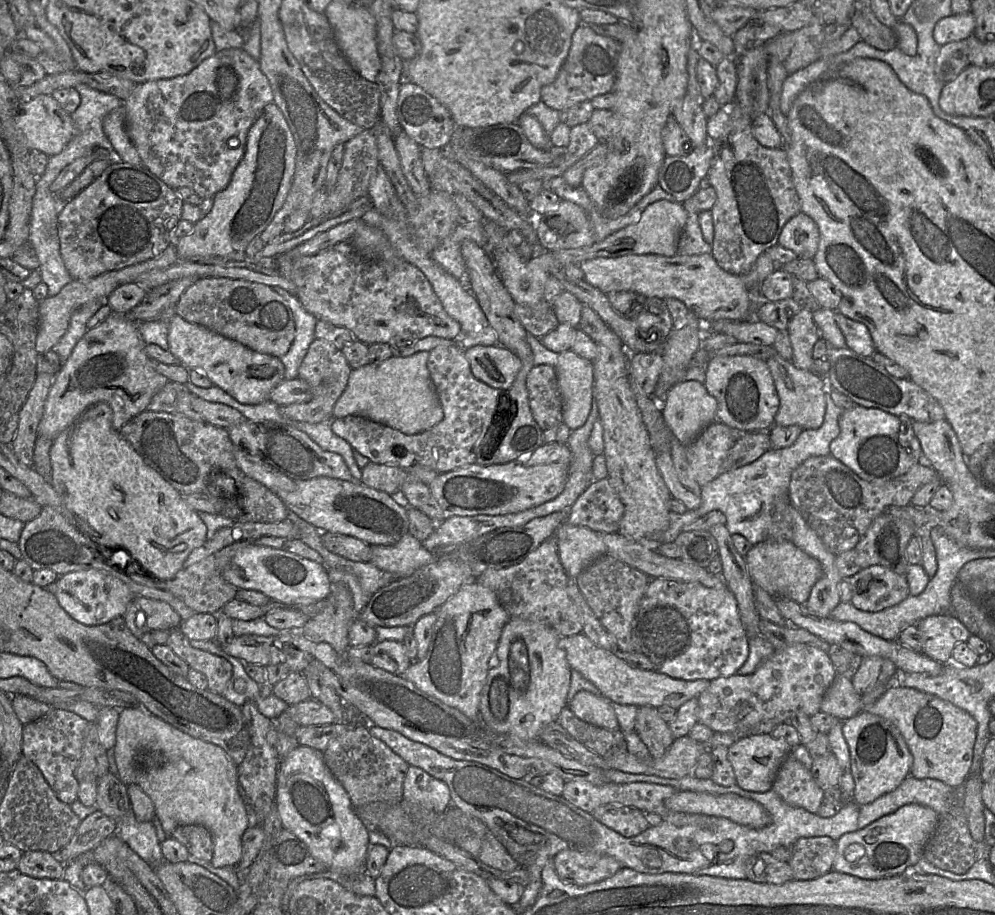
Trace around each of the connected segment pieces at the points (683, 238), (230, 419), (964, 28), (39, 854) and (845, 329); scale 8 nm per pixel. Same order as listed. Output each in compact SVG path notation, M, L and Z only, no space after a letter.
M693 199L686 200L683 207L687 212L687 222L679 238L677 254L692 256L711 254L711 246L705 241L700 230Z
M191 394L191 406L203 420L213 426L228 429L245 420L244 416L234 408L225 404L208 402Z
M972 12L953 14L937 22L933 37L940 46L969 38L976 27Z
M27 851L22 853L16 871L36 879L62 880L64 863L57 859L57 854L44 851Z
M839 311L835 312L834 318L845 337L847 347L861 356L872 358L876 348L869 329L864 324L844 316Z

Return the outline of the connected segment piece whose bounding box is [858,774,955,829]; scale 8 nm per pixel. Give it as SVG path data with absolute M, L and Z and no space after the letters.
M909 776L892 792L860 806L858 829L879 818L892 814L902 806L918 804L933 809L939 816L954 805L955 788L936 779L917 779Z

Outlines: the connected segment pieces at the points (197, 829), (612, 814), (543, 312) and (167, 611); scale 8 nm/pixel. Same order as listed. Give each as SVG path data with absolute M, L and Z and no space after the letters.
M202 825L178 826L170 835L183 844L190 855L210 862L213 857L213 839L210 831Z
M620 803L599 806L591 814L597 821L627 838L637 836L650 827L644 812Z
M546 301L535 306L515 303L515 314L527 332L542 338L559 324L551 304Z
M135 596L133 603L143 613L147 630L171 630L182 621L178 613L167 603L143 596Z

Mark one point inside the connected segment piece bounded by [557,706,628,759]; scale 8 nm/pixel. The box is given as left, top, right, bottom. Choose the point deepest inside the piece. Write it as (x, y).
(606, 743)

